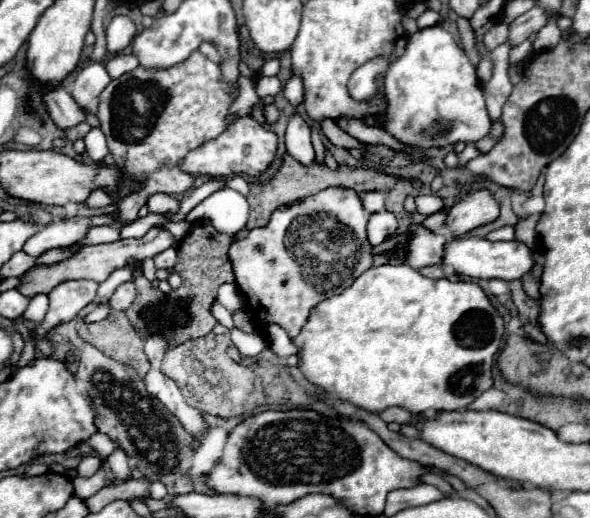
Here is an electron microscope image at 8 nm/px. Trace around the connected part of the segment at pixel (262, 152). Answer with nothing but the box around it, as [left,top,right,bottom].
[180,116,278,178]

